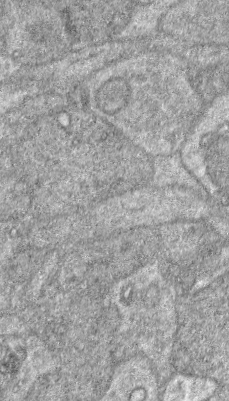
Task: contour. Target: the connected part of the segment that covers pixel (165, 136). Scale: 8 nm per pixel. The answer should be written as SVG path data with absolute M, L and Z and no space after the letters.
M145 51L108 64L85 80L87 110L106 121L150 157L180 152L193 124L206 106L192 85L189 69L190 65L183 56L167 51Z

